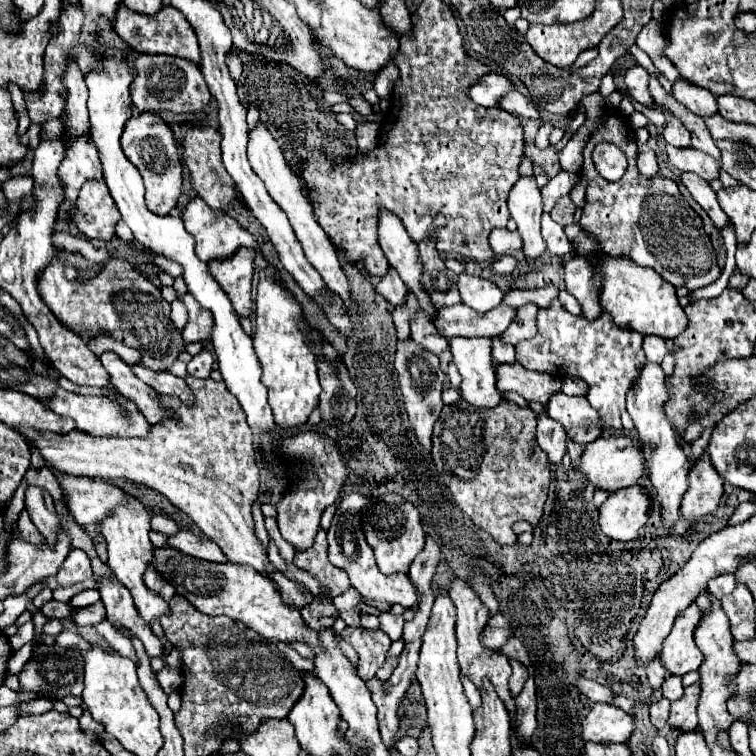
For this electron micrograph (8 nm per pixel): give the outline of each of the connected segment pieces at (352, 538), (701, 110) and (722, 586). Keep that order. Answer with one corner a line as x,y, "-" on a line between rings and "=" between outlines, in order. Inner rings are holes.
351,492
341,500
341,506
337,510
337,514
333,516
331,528
327,530
327,538
329,538
329,560
333,566
341,568
347,572
351,586
365,596
367,600
383,600
383,602
391,602
391,604
401,604
403,608
413,608
419,600
417,590
413,588
411,580
407,574
399,572
395,576
383,576
375,564
375,556
371,552
371,548
367,548
363,530
359,528
361,522
361,508
367,504
367,498
359,492
=
679,80
677,84
673,84
673,96
687,110
691,110
693,114
697,114
701,118
717,114
717,100
705,88
695,88
693,84
687,84
685,80
=
723,574
723,576
717,576
715,580
711,580
711,584
707,586
709,594
713,594
715,598
723,598
725,594
731,594
733,588
735,588
735,576
733,574

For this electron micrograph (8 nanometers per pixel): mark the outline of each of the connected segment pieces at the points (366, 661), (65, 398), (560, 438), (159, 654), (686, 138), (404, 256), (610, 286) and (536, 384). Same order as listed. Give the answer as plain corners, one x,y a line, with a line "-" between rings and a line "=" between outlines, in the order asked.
345,628
339,634
345,642
349,642
355,652
359,654
359,676
363,680
371,680
375,672
383,666
387,650
391,646
391,640
381,630
367,630
367,628
=
57,388
57,392
45,402
55,414
59,416
69,416
75,420
75,428
81,432
89,432
95,436
137,436
143,438
149,432
149,424
143,418
143,414
139,414
135,410
135,404
131,404
127,398
119,398
119,402
123,404
127,416
131,416
131,420
135,420
135,424
127,424
127,420
123,420
123,412
119,412
119,408
115,408
115,404
111,404
111,400
103,400
103,396
81,396
81,394
73,394
67,392
63,388
=
537,414
537,442
541,450
547,452
549,462
559,464
567,446
567,434
563,432
563,426
555,422
549,414
=
99,580
99,594
107,610
107,620
113,624
113,628
119,632
125,628
133,638
141,640
149,658
163,658
163,642
139,616
127,588
123,588
119,580
=
671,118
667,122
667,126
663,128
663,138
667,144
671,144
675,148
689,148
691,146
691,134
677,118
=
381,212
379,218
379,244
391,264
391,268
397,270
397,274
403,278
407,284
409,292
415,294
421,310
425,310
431,318
435,316
437,308
433,306
423,282
423,264
419,260
419,248
415,242
409,240
403,224
399,222
397,216
391,212
=
579,224
565,226
565,232
577,250
577,254
591,258
599,256
603,262
601,276
595,276
593,284
601,290
601,306
603,312
611,314
615,324
619,328
631,328
643,336
661,336
665,340
677,338
687,328
687,316
675,296
675,288
667,284
659,274
651,272
649,268
643,268
639,264
631,264
631,260
611,260
611,256
603,256
599,248
595,248
595,242
583,232
=
501,364
497,368
497,388
499,392
517,392
525,400
535,400
547,406
549,398
561,392
561,378
525,370
521,364

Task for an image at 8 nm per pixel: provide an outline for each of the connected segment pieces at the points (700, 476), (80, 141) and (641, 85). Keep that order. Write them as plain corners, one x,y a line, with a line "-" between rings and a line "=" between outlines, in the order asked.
701,454
689,472
689,490
681,502
681,514
685,518
699,518
717,510
723,496
723,478
711,464
709,454
=
81,136
67,148
67,158
59,168
59,178
65,190
65,202
59,206
59,218
67,220
67,212
75,206
77,192
87,180
103,180
101,164
95,148
91,146
89,136
=
635,66
635,68
627,70
625,82
627,82
627,86
629,86
631,96
633,96
639,104
643,104
643,106
647,106
647,108
653,108
655,100
653,100
651,92
649,92
649,74
647,74
641,66

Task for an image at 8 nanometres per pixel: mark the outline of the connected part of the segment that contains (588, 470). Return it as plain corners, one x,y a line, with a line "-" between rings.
601,436
599,440
585,446
583,456
579,458
579,468
597,488
607,490
607,492
635,486
645,470
643,444
627,436
607,436
607,438

